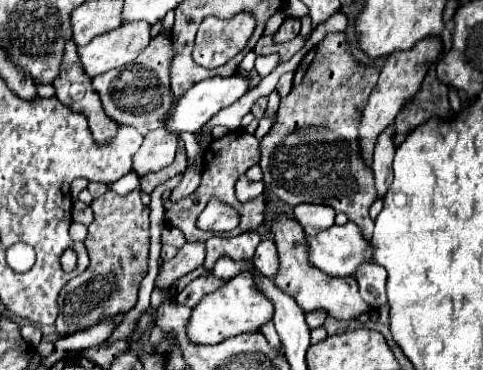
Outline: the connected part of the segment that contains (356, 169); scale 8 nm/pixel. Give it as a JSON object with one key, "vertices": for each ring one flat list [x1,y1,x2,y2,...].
{"vertices":[[329,33,317,47,313,47,301,61,301,65,295,71,295,81,291,95,287,95,287,101,279,107,277,123,273,125,271,133,267,133,261,141,261,169,263,169,263,183,267,193,277,195,289,205,299,203,323,203,329,201,329,205,335,211,341,211,361,227,363,237,369,241,373,231,373,219,369,217,369,207,377,199,375,195,375,183,373,183,373,171,365,165,365,161,359,155,359,143,355,137,355,131,361,121,361,113,367,105,367,99,371,95,371,89,377,83,379,73,373,67,363,67,353,61,353,55,347,49,345,33]]}

